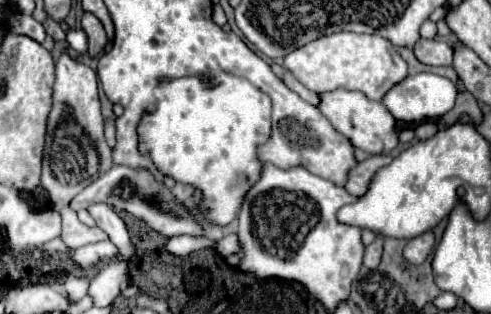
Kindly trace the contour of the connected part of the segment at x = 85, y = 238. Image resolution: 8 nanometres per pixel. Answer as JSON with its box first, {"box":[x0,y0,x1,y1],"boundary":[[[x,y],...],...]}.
{"box":[61,207,107,249],"boundary":[[[69,207],[61,209],[61,219],[63,219],[61,239],[67,243],[69,249],[77,249],[77,247],[83,247],[83,245],[107,239],[105,231],[101,231],[99,227],[87,227],[87,225],[83,225],[77,219],[77,215],[73,213],[73,209],[69,209]]]}

